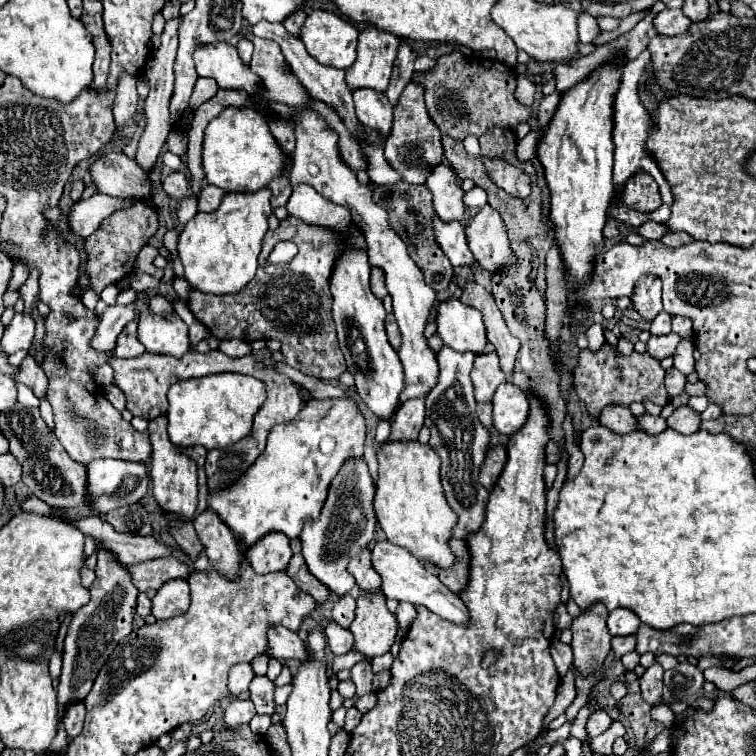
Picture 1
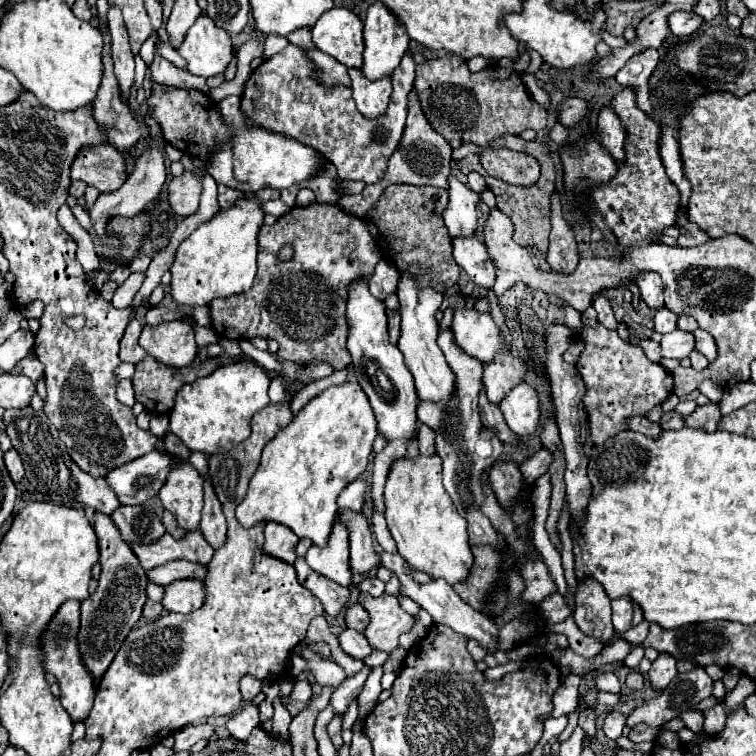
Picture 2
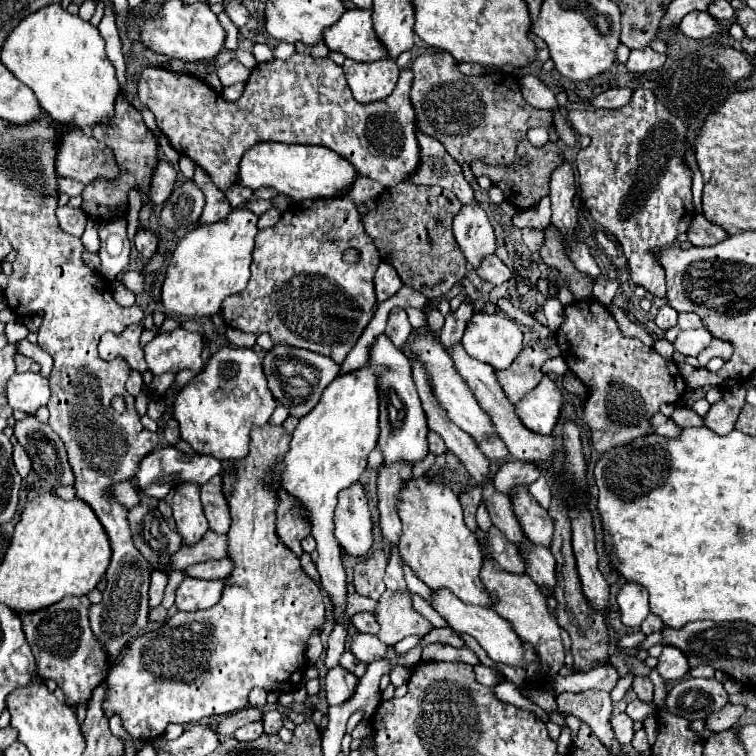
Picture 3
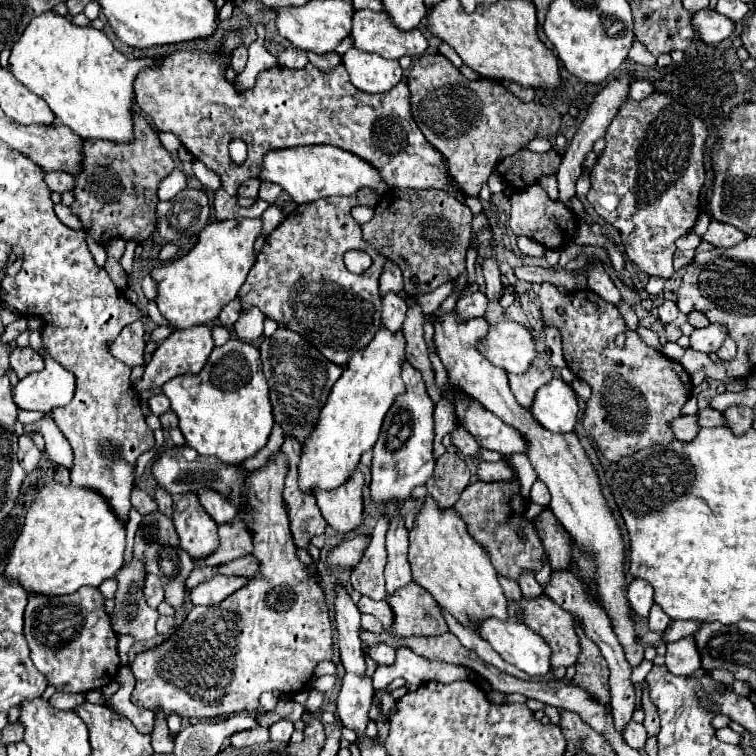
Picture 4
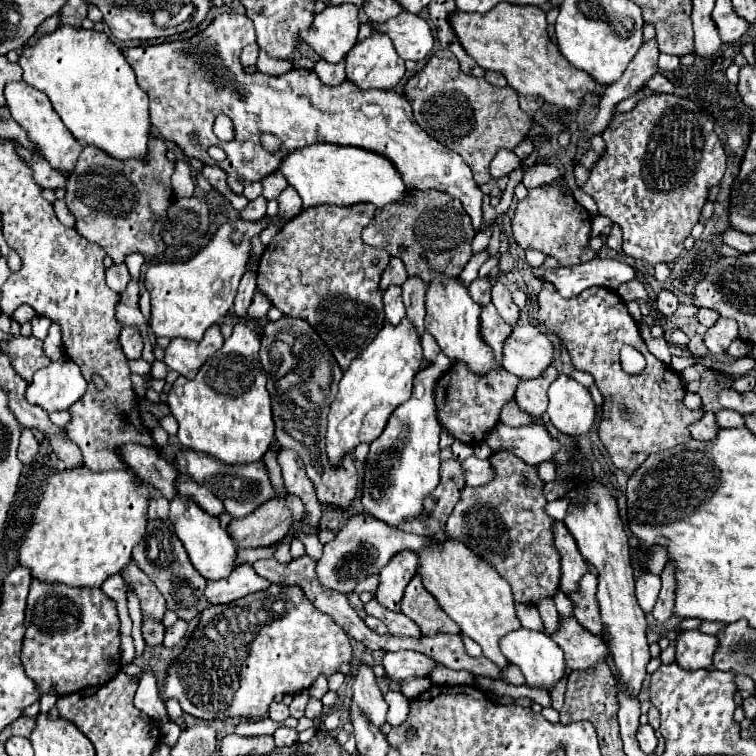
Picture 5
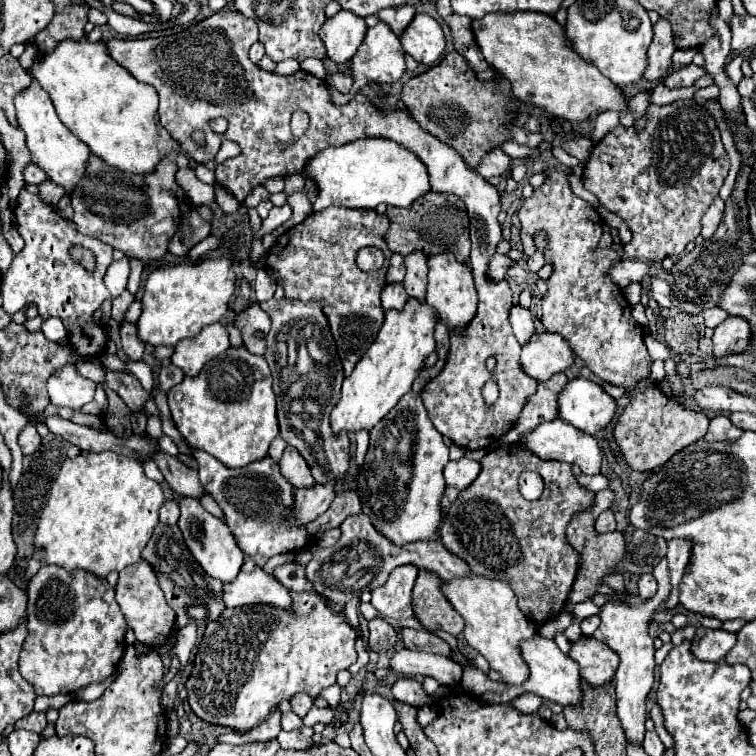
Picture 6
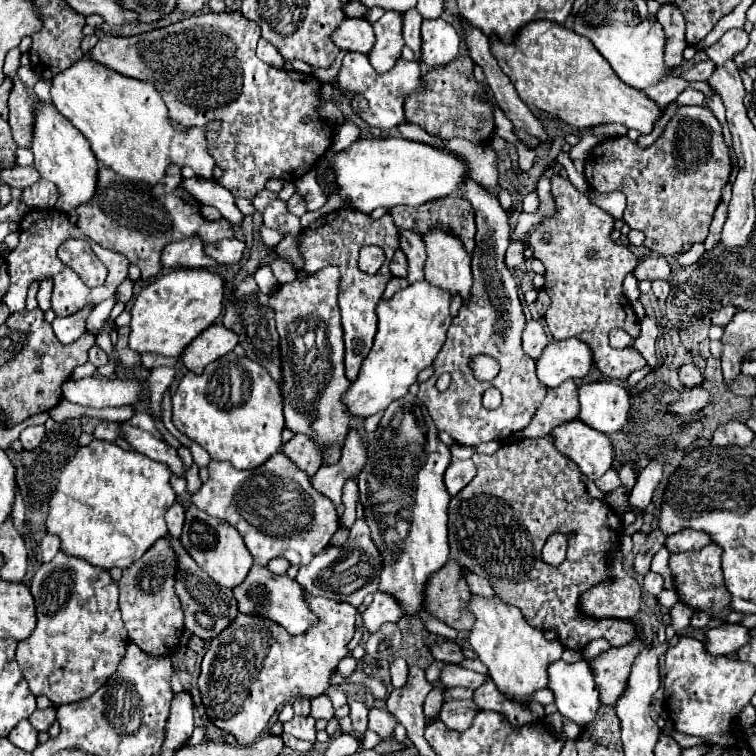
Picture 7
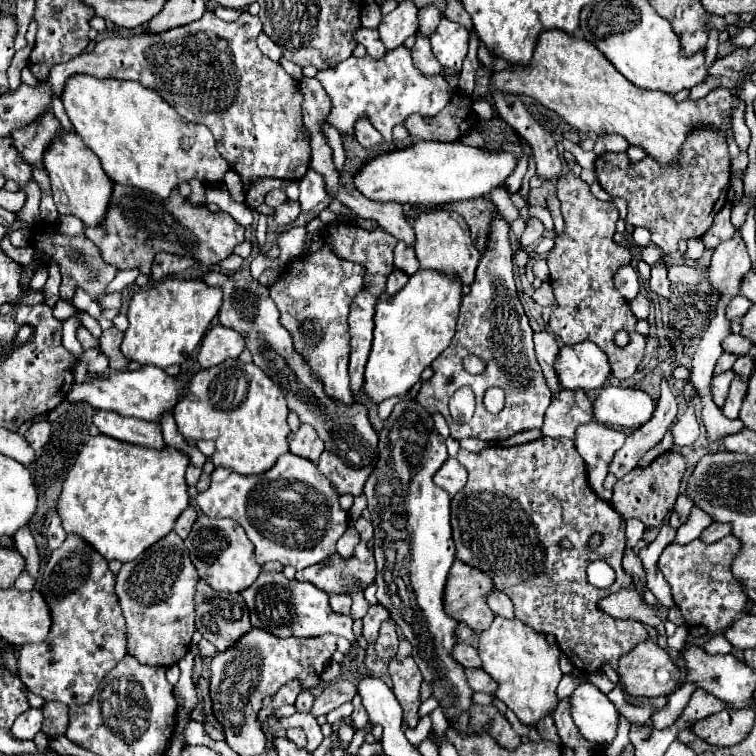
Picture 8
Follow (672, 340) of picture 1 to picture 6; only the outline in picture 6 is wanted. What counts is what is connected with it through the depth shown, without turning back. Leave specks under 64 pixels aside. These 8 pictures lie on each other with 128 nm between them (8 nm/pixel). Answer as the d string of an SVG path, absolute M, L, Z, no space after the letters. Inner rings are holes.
M728 316L712 336L714 356L742 354L752 342L752 328L742 316Z

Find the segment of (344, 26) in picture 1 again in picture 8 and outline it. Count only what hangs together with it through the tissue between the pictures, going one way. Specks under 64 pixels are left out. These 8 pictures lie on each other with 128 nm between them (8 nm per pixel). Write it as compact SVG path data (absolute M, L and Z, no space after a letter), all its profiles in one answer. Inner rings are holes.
M442 18L434 36L430 36L432 52L438 62L452 72L462 70L462 62L468 54L468 30L448 18Z

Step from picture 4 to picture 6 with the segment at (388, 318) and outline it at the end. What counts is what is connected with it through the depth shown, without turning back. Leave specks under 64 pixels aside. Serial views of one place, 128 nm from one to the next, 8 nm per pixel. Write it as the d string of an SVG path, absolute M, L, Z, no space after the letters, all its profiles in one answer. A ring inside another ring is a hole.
M386 284L386 288L382 290L382 308L390 310L396 308L400 310L408 300L406 288L402 284Z

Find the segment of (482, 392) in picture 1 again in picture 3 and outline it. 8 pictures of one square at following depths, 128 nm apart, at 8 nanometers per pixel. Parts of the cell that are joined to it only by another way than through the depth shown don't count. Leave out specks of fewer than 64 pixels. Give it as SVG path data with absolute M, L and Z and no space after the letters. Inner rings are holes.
M550 338L548 346L542 344L542 342L536 342L532 346L526 346L520 352L518 360L514 360L514 364L508 370L498 370L498 380L500 380L506 396L514 404L520 402L544 378L542 364L548 358L558 356L558 354L560 354L560 350L556 346L556 340L554 338Z

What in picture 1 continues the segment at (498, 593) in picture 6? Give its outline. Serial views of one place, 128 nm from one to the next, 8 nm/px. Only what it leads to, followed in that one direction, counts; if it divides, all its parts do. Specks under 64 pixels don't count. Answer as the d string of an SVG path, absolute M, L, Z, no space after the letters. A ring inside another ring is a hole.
M380 444L378 446L378 490L374 498L376 518L386 538L406 548L420 562L430 562L436 568L448 570L456 564L456 556L450 550L452 530L458 522L452 508L446 502L440 484L440 460L438 454L426 444Z

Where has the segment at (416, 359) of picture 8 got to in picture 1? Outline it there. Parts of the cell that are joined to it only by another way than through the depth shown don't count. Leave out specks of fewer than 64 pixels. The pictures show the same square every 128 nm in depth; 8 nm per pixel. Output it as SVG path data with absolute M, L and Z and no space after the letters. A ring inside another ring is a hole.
M328 398L328 400L308 400L298 420L290 420L286 424L278 424L270 430L264 452L258 460L242 474L238 484L210 494L208 506L218 512L218 516L226 522L226 526L234 532L236 538L244 538L248 546L260 540L268 532L284 532L290 538L298 538L306 520L318 520L322 506L328 496L330 482L340 472L340 468L352 460L362 458L366 442L366 418L360 412L360 406L354 398Z

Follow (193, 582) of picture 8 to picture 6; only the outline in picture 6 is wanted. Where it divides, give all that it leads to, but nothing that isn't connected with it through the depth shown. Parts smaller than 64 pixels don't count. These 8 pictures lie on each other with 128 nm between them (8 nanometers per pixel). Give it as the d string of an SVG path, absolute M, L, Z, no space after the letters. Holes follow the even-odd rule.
M138 560L120 572L120 580L116 584L116 602L126 618L128 628L134 630L138 642L146 644L148 648L158 648L166 644L174 628L176 614L162 594L154 568L146 560Z

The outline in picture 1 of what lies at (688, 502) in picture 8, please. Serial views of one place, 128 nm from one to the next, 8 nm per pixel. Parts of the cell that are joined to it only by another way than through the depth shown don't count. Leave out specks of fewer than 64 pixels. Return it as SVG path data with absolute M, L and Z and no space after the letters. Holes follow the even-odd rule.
M614 636L612 638L612 650L616 654L616 658L622 658L626 652L632 652L636 648L636 636Z

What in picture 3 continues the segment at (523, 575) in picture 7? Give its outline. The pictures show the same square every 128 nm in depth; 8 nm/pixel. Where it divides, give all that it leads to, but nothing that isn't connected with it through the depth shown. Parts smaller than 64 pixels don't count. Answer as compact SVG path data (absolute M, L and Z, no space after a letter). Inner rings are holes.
M472 486L470 490L466 490L466 492L460 494L460 504L464 508L464 520L466 520L466 526L472 532L478 530L478 524L476 524L476 508L478 508L480 502L482 502L482 486Z

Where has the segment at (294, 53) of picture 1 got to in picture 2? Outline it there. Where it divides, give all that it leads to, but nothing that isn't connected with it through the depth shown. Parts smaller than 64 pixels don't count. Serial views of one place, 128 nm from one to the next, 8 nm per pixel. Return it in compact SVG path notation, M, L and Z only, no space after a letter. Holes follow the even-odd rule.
M308 52L308 56L312 58L312 62L322 70L320 74L320 80L324 84L344 84L344 86L350 86L350 76L348 76L348 68L338 62L334 56L326 54L326 52Z

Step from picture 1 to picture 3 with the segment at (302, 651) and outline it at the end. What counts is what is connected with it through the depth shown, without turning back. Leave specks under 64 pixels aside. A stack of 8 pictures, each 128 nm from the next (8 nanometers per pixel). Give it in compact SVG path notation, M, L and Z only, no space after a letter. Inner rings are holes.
M342 666L328 670L326 680L324 680L328 704L330 706L344 704L346 700L350 700L354 696L356 686L358 686L358 678L354 674L350 674L348 670L344 670Z

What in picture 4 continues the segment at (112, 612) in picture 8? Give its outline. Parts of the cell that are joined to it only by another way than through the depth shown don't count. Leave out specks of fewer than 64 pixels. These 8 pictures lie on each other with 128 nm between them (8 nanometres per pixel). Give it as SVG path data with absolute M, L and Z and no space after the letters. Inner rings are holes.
M84 586L64 596L28 596L24 636L34 666L58 692L88 692L110 684L120 666L118 636L104 610L106 598L98 588Z

